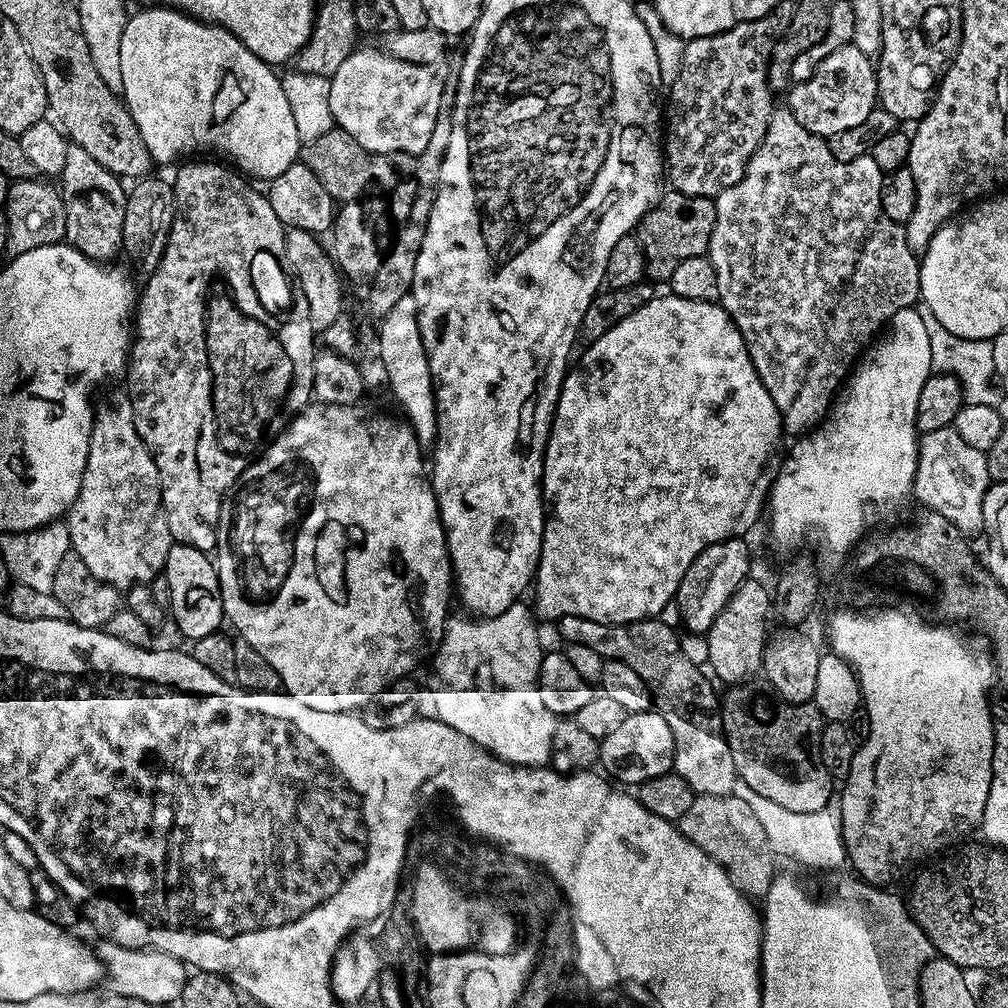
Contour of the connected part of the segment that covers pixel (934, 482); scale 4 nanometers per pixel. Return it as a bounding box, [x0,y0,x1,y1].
[912,427,989,538]

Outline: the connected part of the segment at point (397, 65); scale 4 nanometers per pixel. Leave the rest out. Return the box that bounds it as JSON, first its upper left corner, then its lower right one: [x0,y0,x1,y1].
[329,47,446,157]

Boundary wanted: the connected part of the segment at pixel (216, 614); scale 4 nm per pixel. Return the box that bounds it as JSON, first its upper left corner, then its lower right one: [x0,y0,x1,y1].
[163,543,225,641]

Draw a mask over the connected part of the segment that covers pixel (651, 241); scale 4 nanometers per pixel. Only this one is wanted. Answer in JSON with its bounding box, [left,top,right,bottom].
[634,190,716,282]

